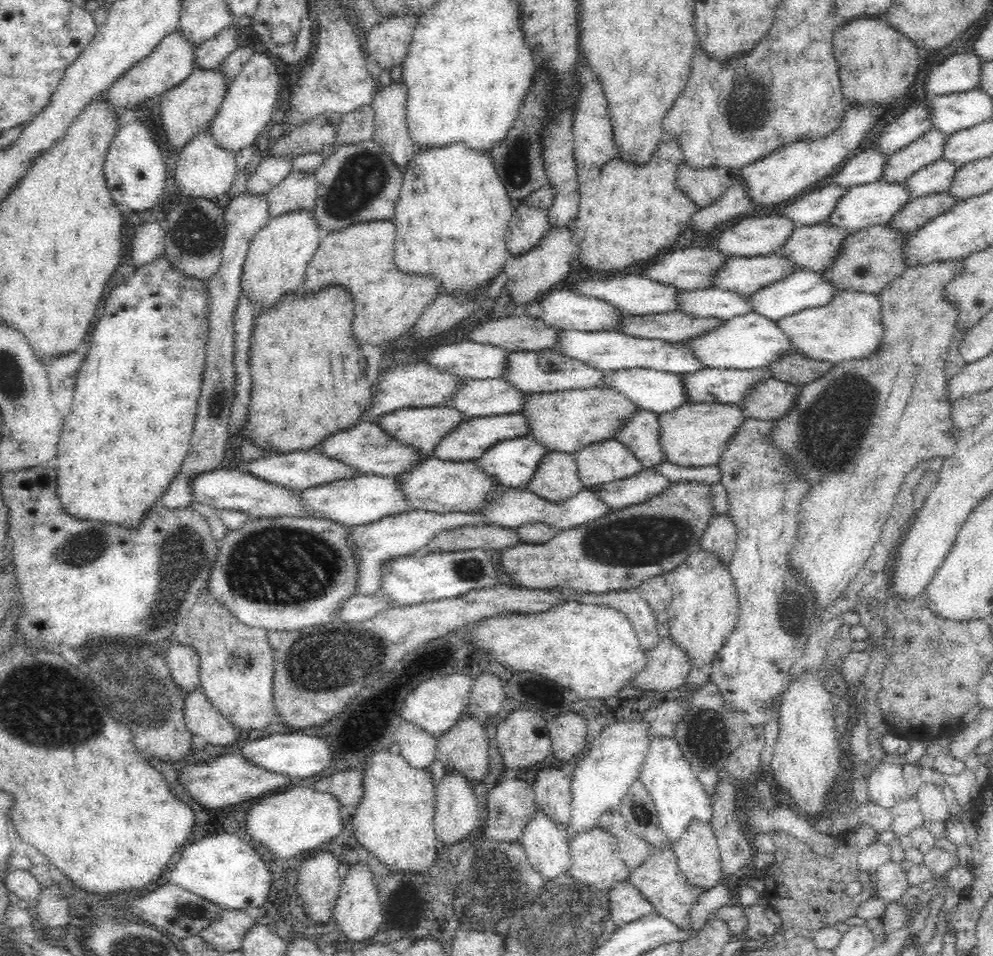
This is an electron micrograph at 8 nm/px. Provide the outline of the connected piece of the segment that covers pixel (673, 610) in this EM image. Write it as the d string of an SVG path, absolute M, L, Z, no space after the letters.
M700 550L663 577L673 594L667 608L669 637L686 653L692 668L705 666L707 670L738 622L738 593L732 575L718 557Z

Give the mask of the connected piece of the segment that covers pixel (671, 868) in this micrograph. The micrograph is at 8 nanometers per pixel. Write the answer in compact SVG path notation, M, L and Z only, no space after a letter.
M662 844L660 849L652 847L644 862L631 870L628 880L654 906L654 910L675 922L680 928L688 926L688 910L703 892L702 889L688 883L685 874L678 866L672 844Z

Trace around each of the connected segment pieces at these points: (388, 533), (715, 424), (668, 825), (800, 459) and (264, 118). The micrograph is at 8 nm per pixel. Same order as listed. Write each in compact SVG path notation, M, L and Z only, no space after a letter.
M408 510L405 513L387 516L367 525L351 527L352 541L359 548L359 577L357 594L375 594L380 592L383 582L383 568L388 561L402 557L418 555L423 546L434 540L437 534L448 529L459 529L463 526L492 525L493 522L483 513L436 513L426 510Z
M688 403L670 413L659 415L660 444L668 461L678 466L717 464L729 445L730 437L748 419L740 404Z
M668 737L652 739L650 752L644 760L644 768L642 768L639 778L644 782L644 787L648 789L658 810L662 833L672 843L686 833L690 822L698 821L710 824L712 820L711 800L697 775L675 739Z
M958 258L956 261L935 261L928 265L909 266L904 274L886 285L880 293L882 327L884 327L884 338L880 342L880 347L866 358L835 363L834 368L831 368L824 376L801 386L802 396L798 398L798 404L794 406L794 410L790 410L787 415L781 416L776 421L775 429L771 432L773 441L777 442L783 452L796 463L797 468L808 476L808 482L810 482L808 496L801 503L799 514L801 519L798 532L800 542L792 552L791 563L795 568L799 568L799 574L803 576L804 582L808 582L812 588L815 588L815 598L817 598L820 610L832 605L846 590L850 581L856 577L858 571L868 562L868 556L880 538L882 524L886 522L893 507L896 492L904 480L904 474L910 472L920 460L932 460L936 457L945 459L956 452L959 433L952 427L952 421L950 421L950 401L944 398L944 368L960 312L960 305L948 300L946 292L948 292L948 284L954 278L958 278L960 274L964 274L964 258Z
M255 52L242 72L229 84L226 96L208 126L208 133L212 135L216 147L237 153L246 146L256 145L270 126L280 85L280 74L270 58L265 52Z

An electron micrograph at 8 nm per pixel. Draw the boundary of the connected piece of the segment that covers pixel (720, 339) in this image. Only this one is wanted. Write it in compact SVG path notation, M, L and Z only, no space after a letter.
M756 312L741 314L724 321L724 326L716 328L714 332L686 340L683 344L690 345L705 366L738 370L768 367L784 355L797 352L790 337L778 327L777 321Z

